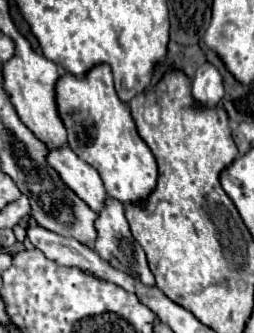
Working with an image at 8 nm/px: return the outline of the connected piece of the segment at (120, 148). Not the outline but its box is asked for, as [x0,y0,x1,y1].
[56,64,158,204]

